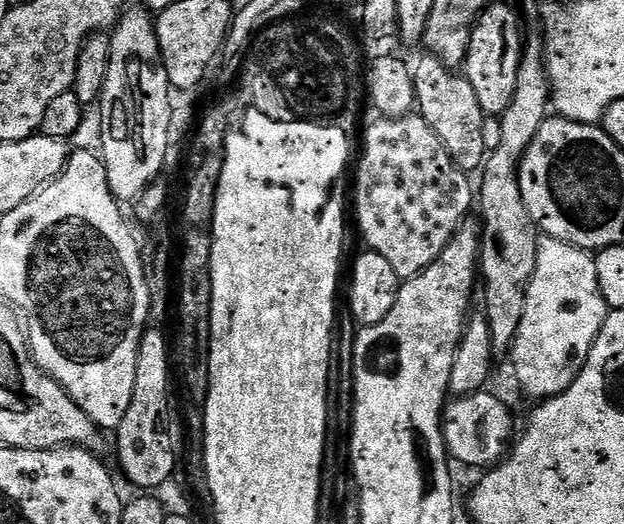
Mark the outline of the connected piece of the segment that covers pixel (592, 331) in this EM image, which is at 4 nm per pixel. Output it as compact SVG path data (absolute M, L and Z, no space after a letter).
M539 238L536 269L526 290L524 317L512 348L514 375L534 401L552 399L576 381L607 314L594 255L559 239Z

